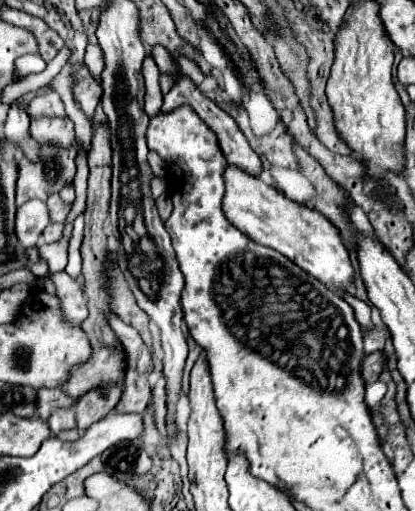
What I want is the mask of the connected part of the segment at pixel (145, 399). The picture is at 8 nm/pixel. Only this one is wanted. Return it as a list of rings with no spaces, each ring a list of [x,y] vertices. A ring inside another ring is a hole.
[[[118,315],[108,317],[110,327],[122,341],[126,353],[126,381],[124,393],[116,407],[120,413],[144,413],[150,403],[150,383],[148,377],[152,373],[152,353],[144,345],[139,333],[128,327]]]

